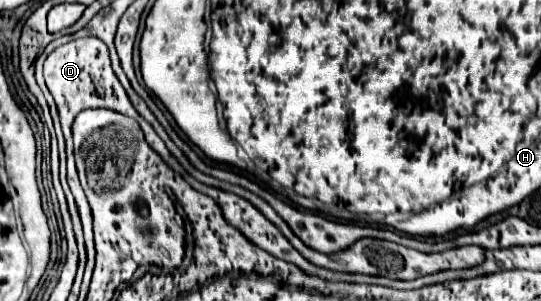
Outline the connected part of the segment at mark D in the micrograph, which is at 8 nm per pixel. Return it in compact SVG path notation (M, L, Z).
M80 38L80 40L72 40L64 46L58 46L44 62L44 80L46 86L50 90L50 94L54 96L54 102L58 106L60 112L60 122L62 122L62 132L66 138L66 152L72 150L72 122L76 118L76 114L80 110L86 108L110 108L116 110L124 116L130 116L134 120L140 122L144 134L146 134L146 142L152 146L152 150L156 150L174 170L178 170L184 178L190 178L190 174L178 164L178 160L168 152L166 144L160 140L160 136L154 132L154 128L136 112L136 108L132 106L126 90L122 88L120 80L116 78L112 66L110 66L110 54L108 54L108 46L104 42L100 42L100 38Z

